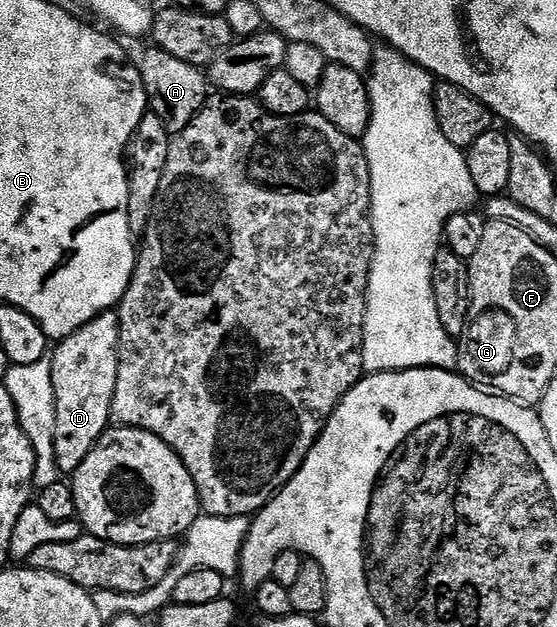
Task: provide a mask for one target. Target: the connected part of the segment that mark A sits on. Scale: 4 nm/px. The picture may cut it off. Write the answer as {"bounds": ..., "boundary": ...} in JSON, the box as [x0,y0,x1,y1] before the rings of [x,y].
{"bounds":[136,46,208,136],"boundary":[[[151,46],[149,50],[144,52],[142,60],[137,60],[136,63],[144,81],[146,101],[149,110],[154,111],[160,121],[164,121],[171,136],[176,136],[192,122],[196,113],[200,113],[200,109],[205,105],[208,98],[208,79],[203,68],[188,65],[188,61],[180,61],[180,57],[172,57],[172,53],[164,53],[159,47]]]}

